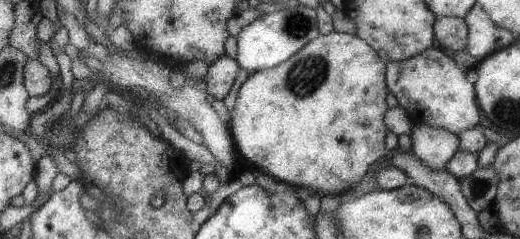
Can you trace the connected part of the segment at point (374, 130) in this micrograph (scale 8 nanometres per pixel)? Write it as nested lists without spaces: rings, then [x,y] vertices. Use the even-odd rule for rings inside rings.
[[[333,31],[326,36],[320,35],[316,40],[309,42],[296,55],[285,60],[285,63],[250,74],[249,78],[239,88],[239,96],[237,96],[232,119],[229,123],[229,132],[232,134],[243,164],[253,165],[254,169],[258,169],[259,172],[275,179],[278,184],[302,190],[304,195],[314,193],[322,198],[329,194],[335,194],[344,197],[346,192],[357,186],[357,182],[365,176],[365,172],[370,170],[369,166],[385,154],[385,136],[388,136],[387,116],[385,115],[385,112],[388,112],[387,102],[385,102],[387,86],[388,84],[385,84],[385,62],[376,50],[367,41],[360,40],[356,35]]]

